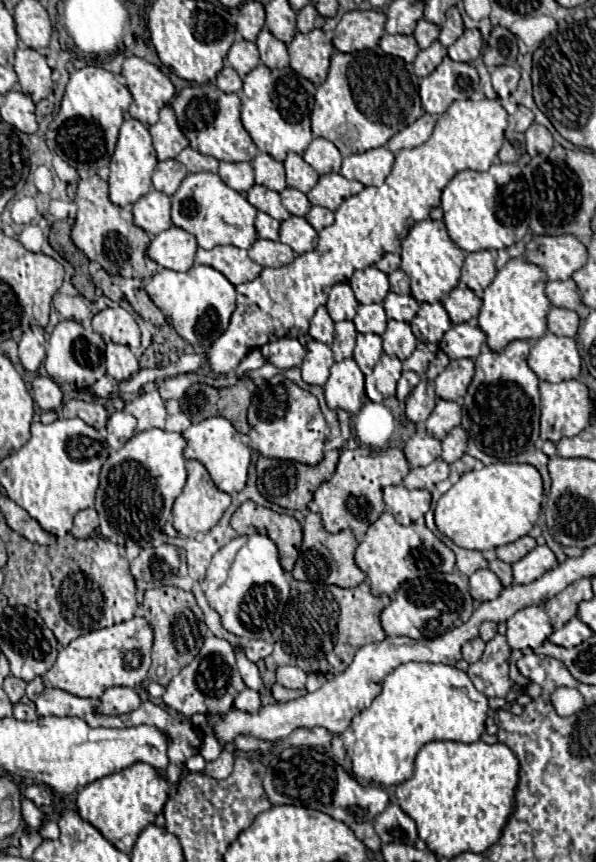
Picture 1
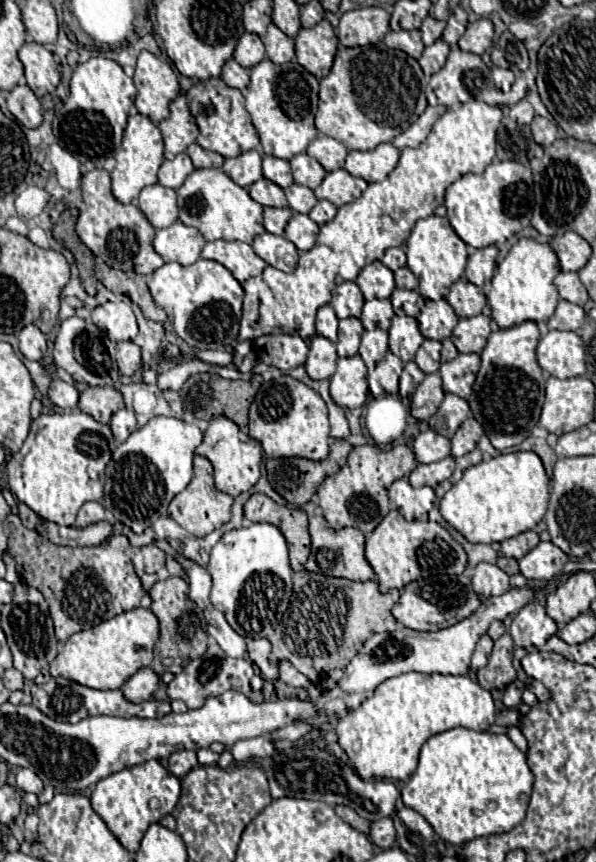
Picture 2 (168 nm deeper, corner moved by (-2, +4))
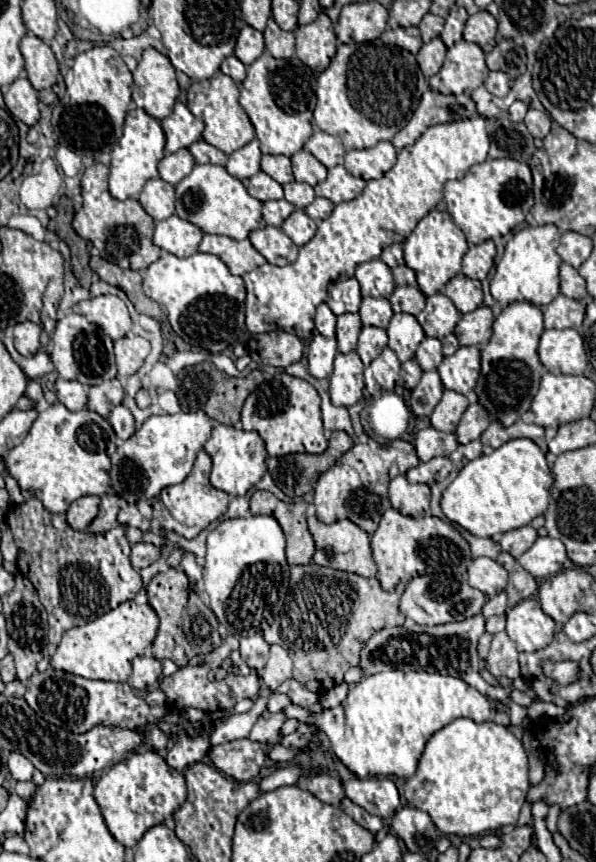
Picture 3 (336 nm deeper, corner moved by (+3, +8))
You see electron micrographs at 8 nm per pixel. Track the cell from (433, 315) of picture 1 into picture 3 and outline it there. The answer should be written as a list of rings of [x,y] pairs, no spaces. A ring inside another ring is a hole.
[[[435,294],[427,298],[427,306],[417,320],[427,336],[443,340],[461,320],[461,312],[457,312],[455,304],[445,294]]]

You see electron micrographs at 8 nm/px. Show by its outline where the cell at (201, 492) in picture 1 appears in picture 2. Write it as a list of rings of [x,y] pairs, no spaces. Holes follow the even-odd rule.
[[[194,456],[194,478],[192,482],[186,486],[184,492],[180,492],[168,506],[168,514],[170,518],[174,518],[184,530],[188,530],[192,536],[206,536],[212,530],[220,528],[222,524],[226,524],[230,520],[230,506],[232,506],[234,498],[226,492],[220,492],[214,486],[214,478],[212,478],[212,464],[208,458],[204,456]]]

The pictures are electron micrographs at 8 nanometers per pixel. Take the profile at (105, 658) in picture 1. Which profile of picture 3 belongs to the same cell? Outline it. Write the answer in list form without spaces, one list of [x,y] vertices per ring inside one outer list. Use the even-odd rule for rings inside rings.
[[[133,600],[123,602],[97,620],[67,630],[57,646],[57,652],[51,656],[51,666],[83,678],[127,682],[131,676],[133,658],[145,654],[145,648],[155,640],[157,628],[159,618],[149,604],[139,606]]]

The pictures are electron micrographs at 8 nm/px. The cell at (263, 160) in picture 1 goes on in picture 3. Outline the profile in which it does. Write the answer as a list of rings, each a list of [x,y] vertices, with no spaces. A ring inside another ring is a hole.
[[[263,156],[261,170],[267,172],[271,178],[275,178],[279,184],[293,182],[291,160],[287,156]]]

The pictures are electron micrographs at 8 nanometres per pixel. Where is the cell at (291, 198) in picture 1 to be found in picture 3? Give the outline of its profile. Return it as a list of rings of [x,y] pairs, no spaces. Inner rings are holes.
[[[289,182],[283,186],[283,190],[285,190],[285,200],[297,208],[305,208],[315,200],[313,188],[303,182]]]

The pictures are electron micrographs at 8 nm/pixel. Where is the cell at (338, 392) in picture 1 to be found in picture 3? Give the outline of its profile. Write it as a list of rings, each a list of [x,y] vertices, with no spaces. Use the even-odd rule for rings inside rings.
[[[357,352],[337,354],[335,370],[329,378],[329,394],[335,406],[353,406],[363,396],[363,362]]]

